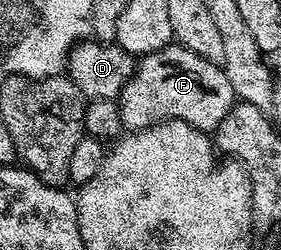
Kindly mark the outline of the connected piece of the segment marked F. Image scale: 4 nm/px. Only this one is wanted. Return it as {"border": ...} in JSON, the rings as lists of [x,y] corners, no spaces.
{"border":[[[176,42],[163,50],[140,57],[133,76],[123,86],[119,97],[121,123],[126,129],[150,128],[165,120],[182,120],[201,132],[216,133],[219,122],[227,118],[235,97],[227,82],[224,67],[201,58]]]}

